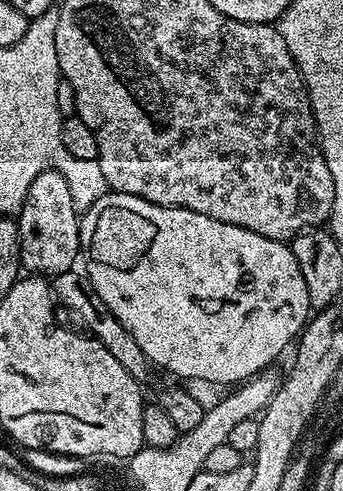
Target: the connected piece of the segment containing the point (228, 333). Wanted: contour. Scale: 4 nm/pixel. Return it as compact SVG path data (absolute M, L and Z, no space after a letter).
M107 195L99 196L94 202L94 206L87 209L83 213L80 222L80 251L82 253L82 260L85 260L85 264L82 265L83 271L88 275L88 282L91 291L94 293L95 299L105 305L108 308L110 314L114 316L133 335L133 340L142 348L146 358L151 360L152 364L157 369L165 368L168 372L173 372L176 376L181 376L184 380L205 380L208 384L232 384L228 386L236 386L246 380L251 380L253 376L257 376L258 373L265 371L269 367L268 364L271 360L276 360L284 352L284 347L288 343L291 345L293 341L299 337L300 333L304 331L304 325L310 316L310 305L308 303L308 291L306 290L306 282L304 281L304 270L299 260L297 253L293 252L291 247L283 240L270 240L260 234L254 234L250 230L246 230L240 226L234 226L233 224L223 224L218 222L214 218L210 218L204 214L198 214L197 212L191 212L188 208L164 208L161 204L151 204L145 200L140 200L136 196L124 196L123 198L112 198L116 200L108 200Z

